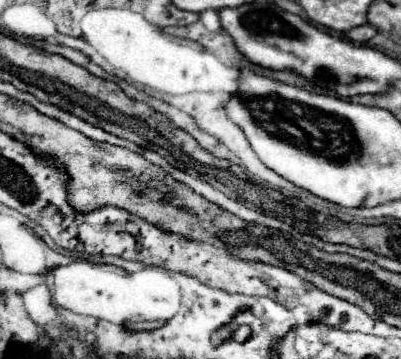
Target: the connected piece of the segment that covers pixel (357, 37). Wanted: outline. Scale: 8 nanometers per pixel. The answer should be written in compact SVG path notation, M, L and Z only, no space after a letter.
M362 25L362 27L354 27L346 33L346 37L354 43L366 43L376 35L376 29L372 25Z

